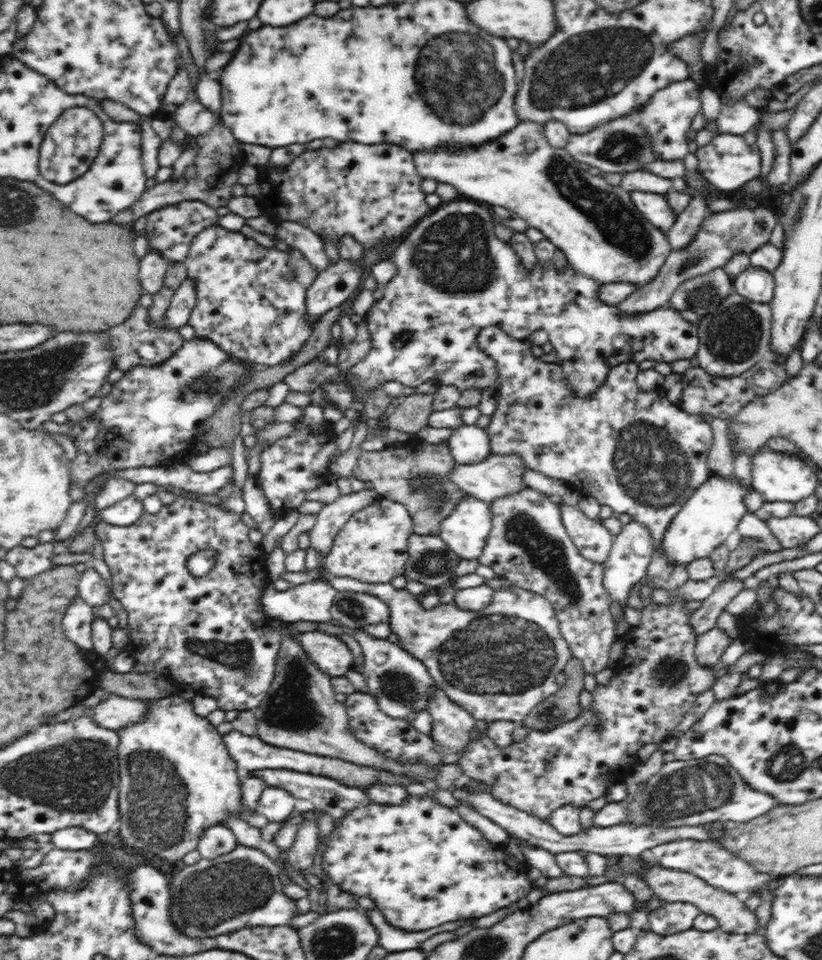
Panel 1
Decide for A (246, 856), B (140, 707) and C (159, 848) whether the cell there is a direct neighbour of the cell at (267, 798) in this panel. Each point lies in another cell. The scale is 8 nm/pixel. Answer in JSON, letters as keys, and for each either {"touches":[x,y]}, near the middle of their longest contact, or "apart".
{"A":"apart","B":"apart","C":{"touches":[261,815]}}

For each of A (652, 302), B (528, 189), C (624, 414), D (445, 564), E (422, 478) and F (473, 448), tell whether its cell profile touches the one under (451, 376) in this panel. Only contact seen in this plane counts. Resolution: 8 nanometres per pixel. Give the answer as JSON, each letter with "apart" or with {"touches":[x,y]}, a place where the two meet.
{"A":{"touches":[639,313]},"B":{"touches":[584,275]},"C":{"touches":[486,353]},"D":"apart","E":"apart","F":"apart"}

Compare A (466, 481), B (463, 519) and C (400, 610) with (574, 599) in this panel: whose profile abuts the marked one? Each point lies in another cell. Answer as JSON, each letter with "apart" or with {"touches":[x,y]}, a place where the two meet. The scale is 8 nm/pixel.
{"A":{"touches":[506,495]},"B":{"touches":[489,532]},"C":{"touches":[555,614]}}

